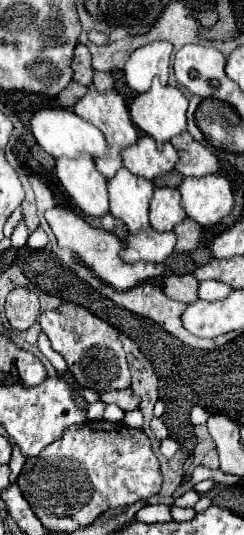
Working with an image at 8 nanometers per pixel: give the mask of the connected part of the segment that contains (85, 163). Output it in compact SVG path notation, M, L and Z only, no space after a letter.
M61 156L55 160L55 174L63 188L71 194L77 206L95 218L101 218L109 212L107 200L107 180L95 168L91 156Z

